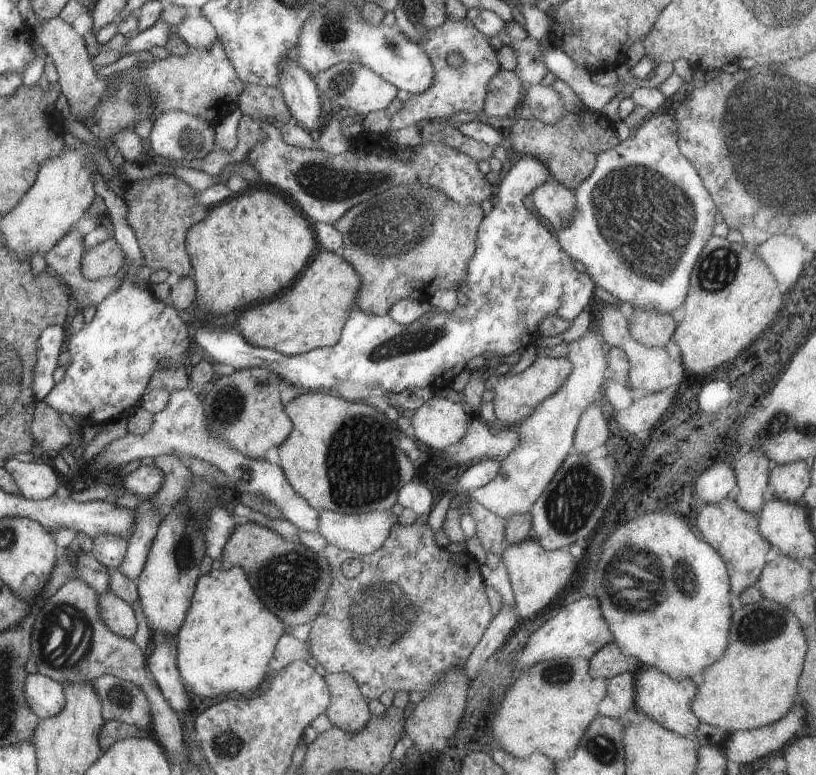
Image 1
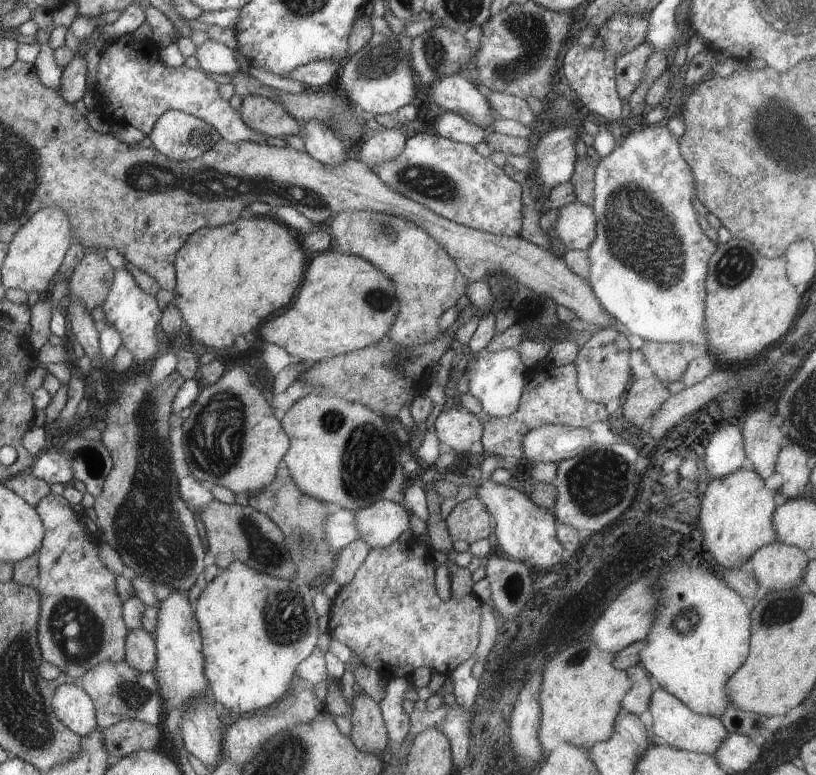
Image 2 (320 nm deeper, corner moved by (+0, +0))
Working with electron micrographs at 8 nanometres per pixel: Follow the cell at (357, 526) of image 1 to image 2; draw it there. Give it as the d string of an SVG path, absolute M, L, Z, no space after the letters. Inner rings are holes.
M379 500L369 507L355 510L358 532L371 548L384 548L411 535L411 516L402 504Z

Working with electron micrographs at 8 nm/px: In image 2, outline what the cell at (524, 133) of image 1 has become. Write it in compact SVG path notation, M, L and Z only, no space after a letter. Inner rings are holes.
M591 147L587 148L587 156L581 158L577 156L574 174L571 176L573 189L577 196L577 201L591 206L594 196L594 177L599 154Z

